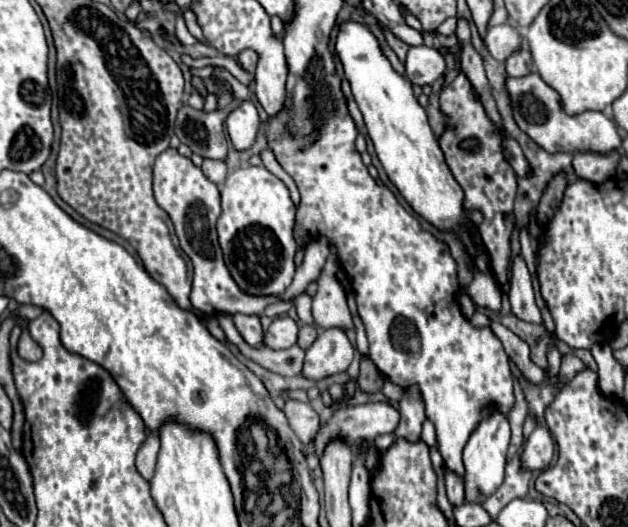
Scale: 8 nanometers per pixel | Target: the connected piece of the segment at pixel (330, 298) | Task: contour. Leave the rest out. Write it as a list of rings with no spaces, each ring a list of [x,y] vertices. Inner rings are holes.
[[[330,245],[327,265],[321,277],[317,279],[317,295],[313,297],[313,317],[321,329],[339,327],[343,331],[349,331],[355,327],[353,327],[353,317],[347,307],[347,297],[335,279],[337,267],[339,267],[337,251],[333,245]]]

